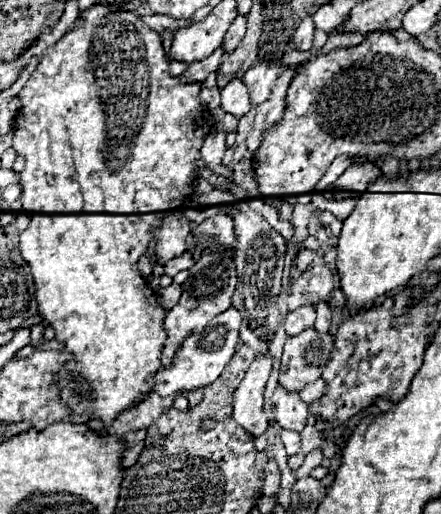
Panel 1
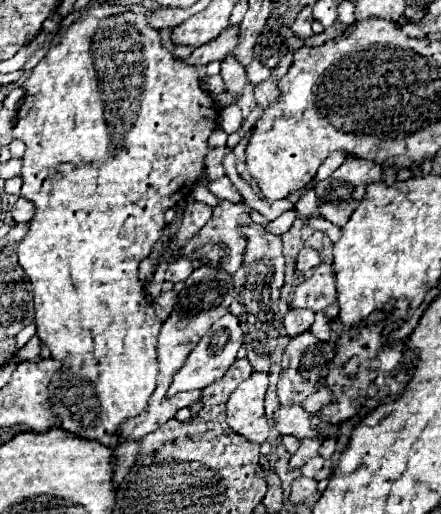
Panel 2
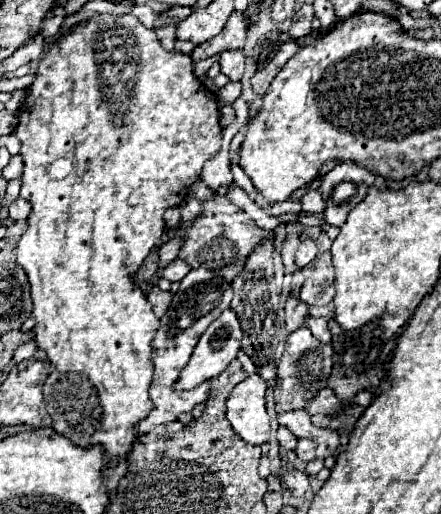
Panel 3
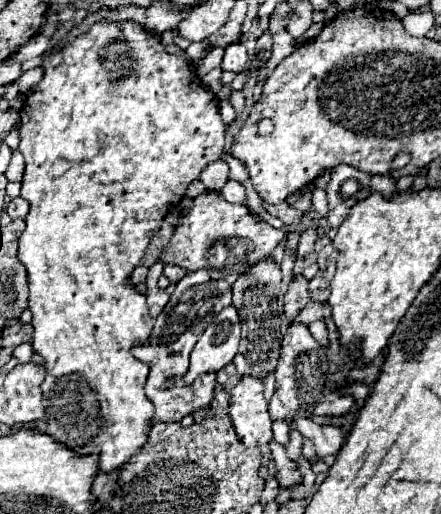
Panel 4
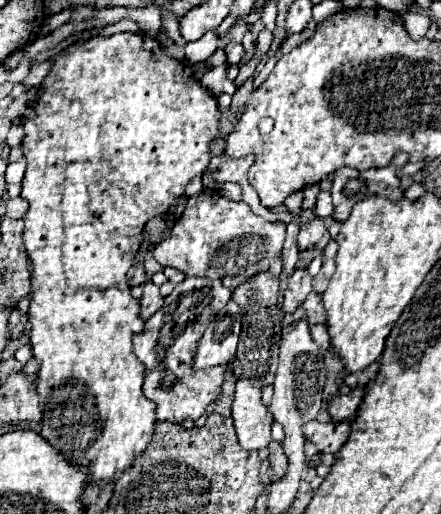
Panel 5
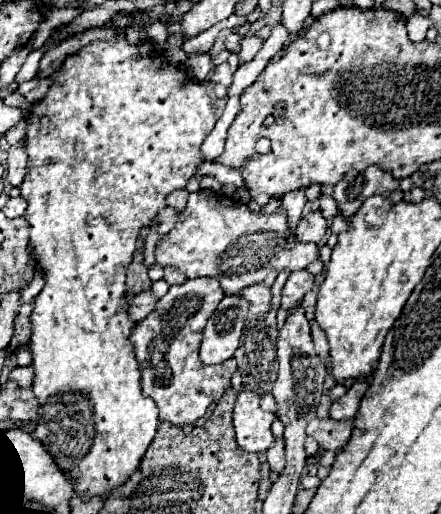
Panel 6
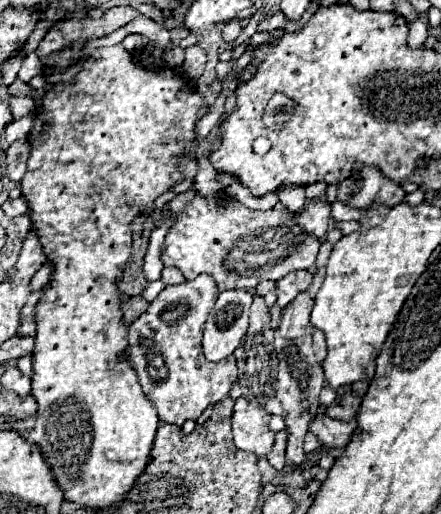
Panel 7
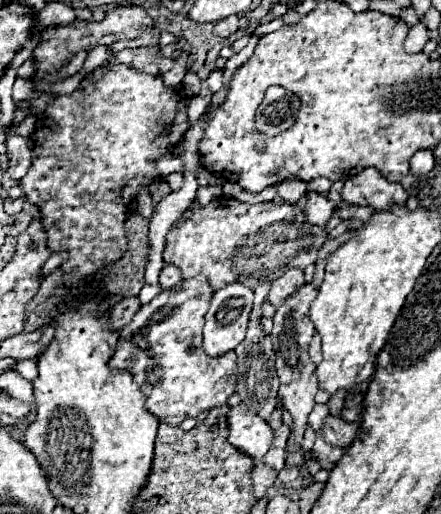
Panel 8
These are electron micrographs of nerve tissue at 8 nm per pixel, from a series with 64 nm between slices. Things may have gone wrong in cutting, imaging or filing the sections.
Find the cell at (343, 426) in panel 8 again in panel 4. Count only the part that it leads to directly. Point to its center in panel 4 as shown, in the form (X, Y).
(328, 440)

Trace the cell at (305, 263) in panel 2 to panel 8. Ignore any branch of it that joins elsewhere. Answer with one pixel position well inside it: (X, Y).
(318, 210)

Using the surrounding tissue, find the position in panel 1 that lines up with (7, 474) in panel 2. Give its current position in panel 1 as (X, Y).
(7, 468)

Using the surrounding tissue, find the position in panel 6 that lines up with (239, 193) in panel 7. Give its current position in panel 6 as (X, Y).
(239, 193)

